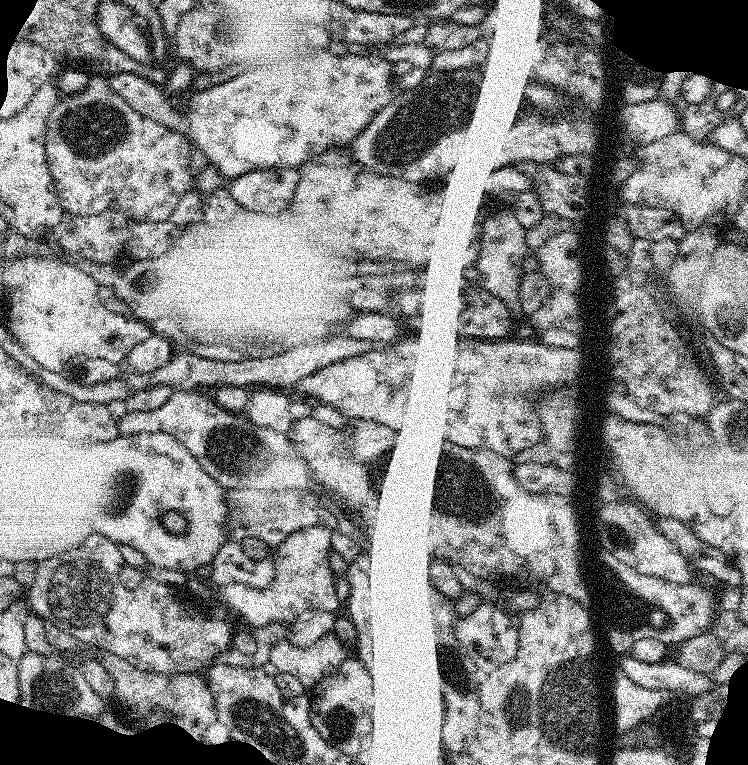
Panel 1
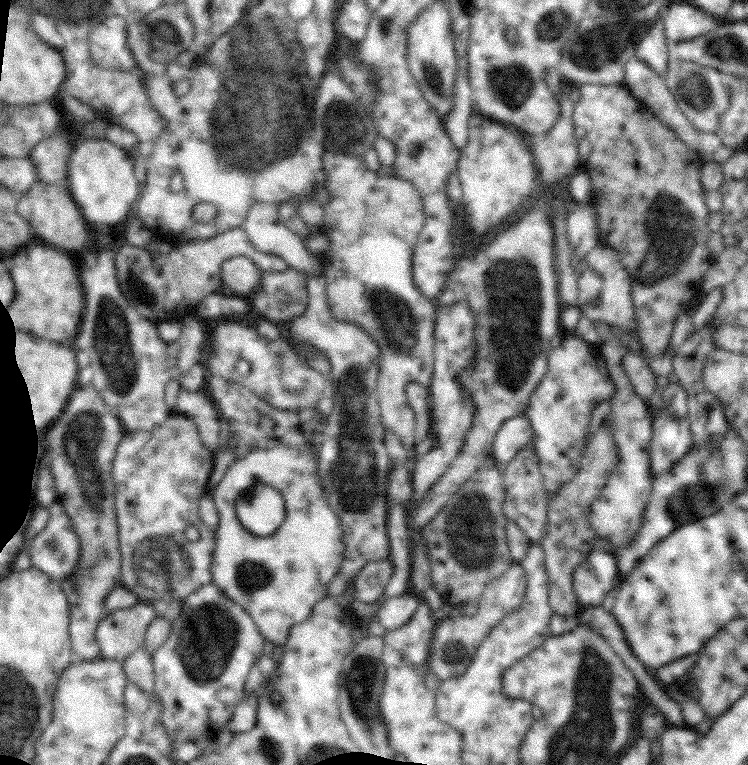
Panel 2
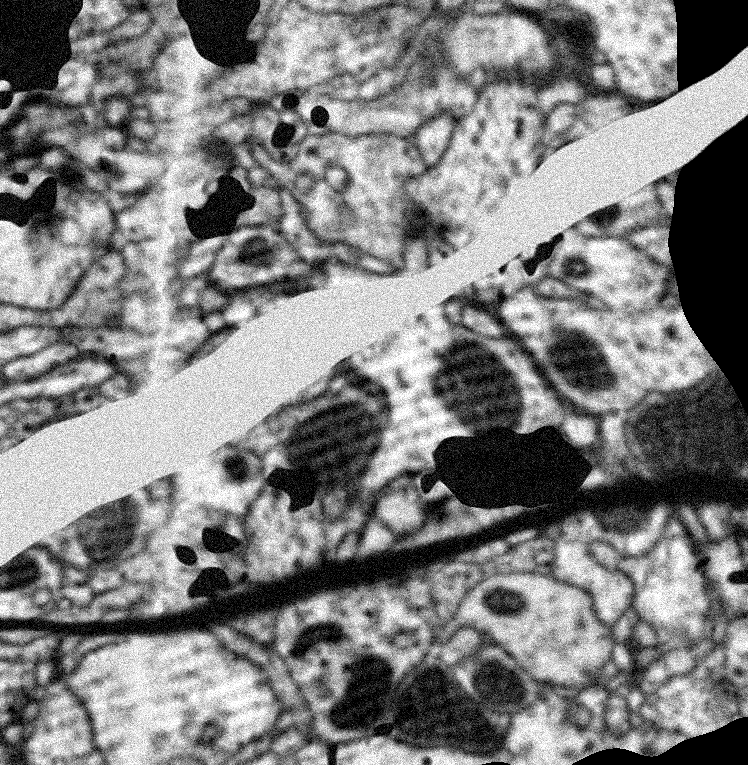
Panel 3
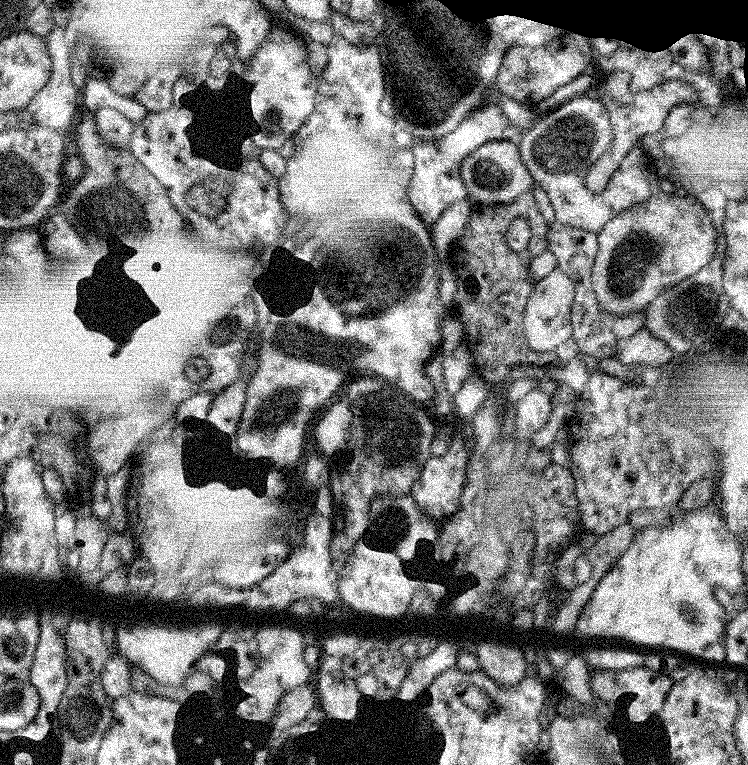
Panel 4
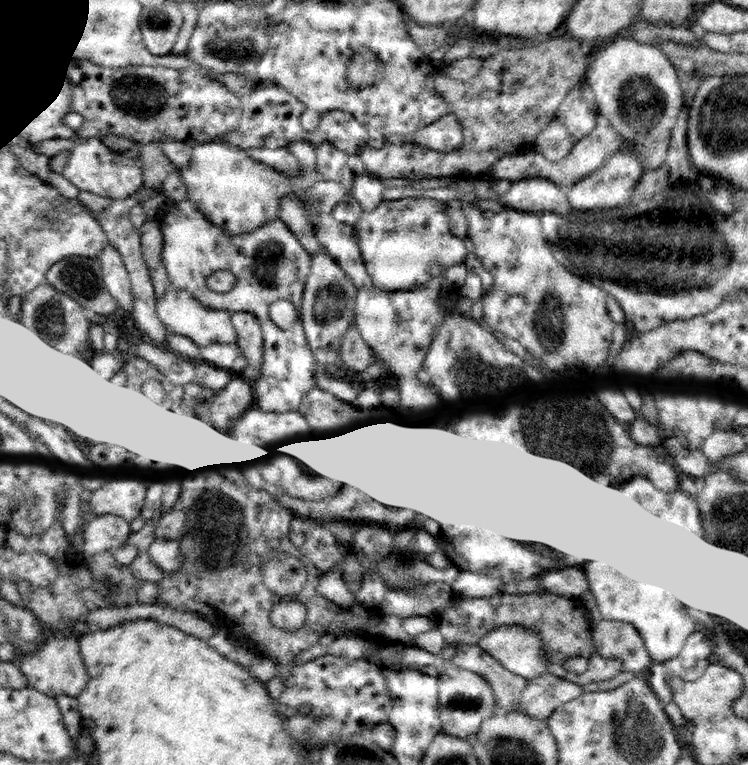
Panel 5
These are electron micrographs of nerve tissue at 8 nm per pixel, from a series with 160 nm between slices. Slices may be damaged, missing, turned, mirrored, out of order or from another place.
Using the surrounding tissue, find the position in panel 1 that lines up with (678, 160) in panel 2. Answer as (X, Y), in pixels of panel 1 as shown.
(660, 306)

